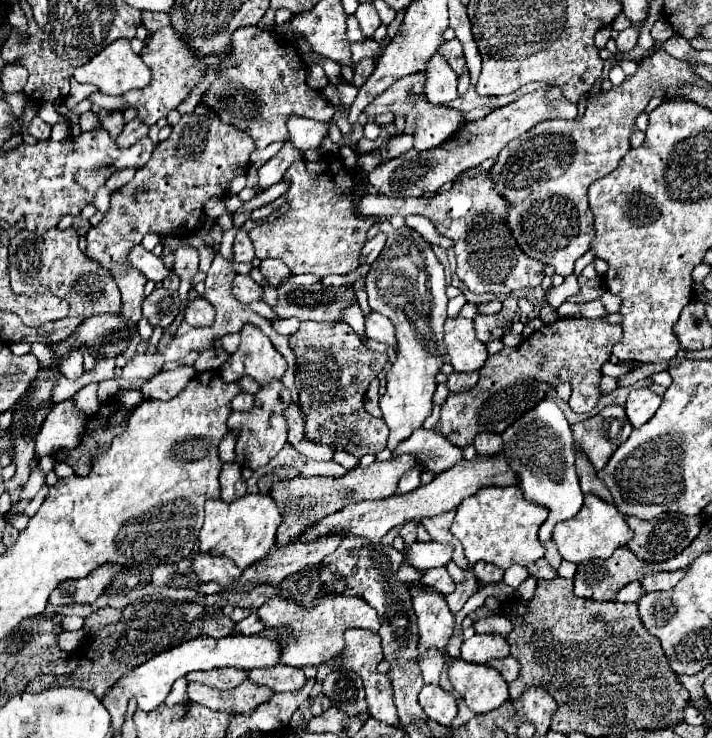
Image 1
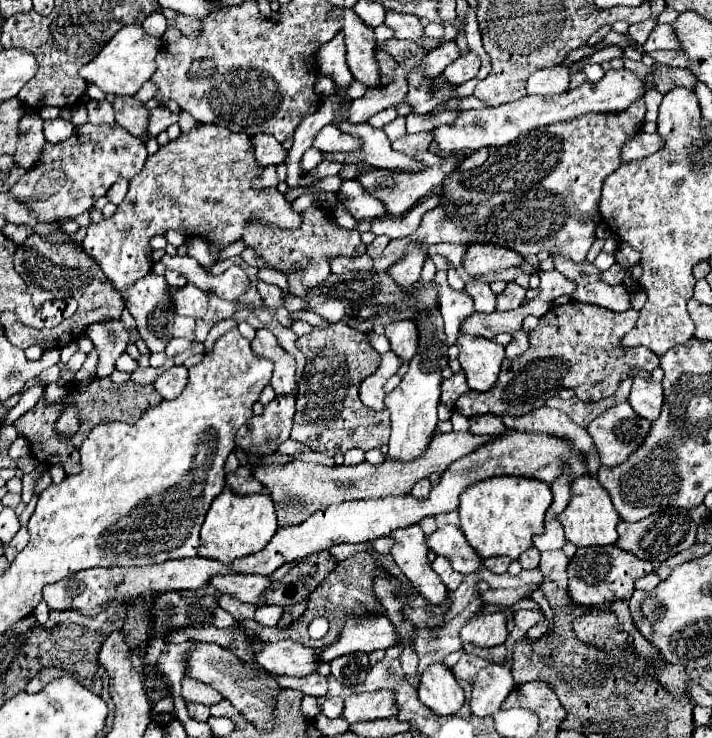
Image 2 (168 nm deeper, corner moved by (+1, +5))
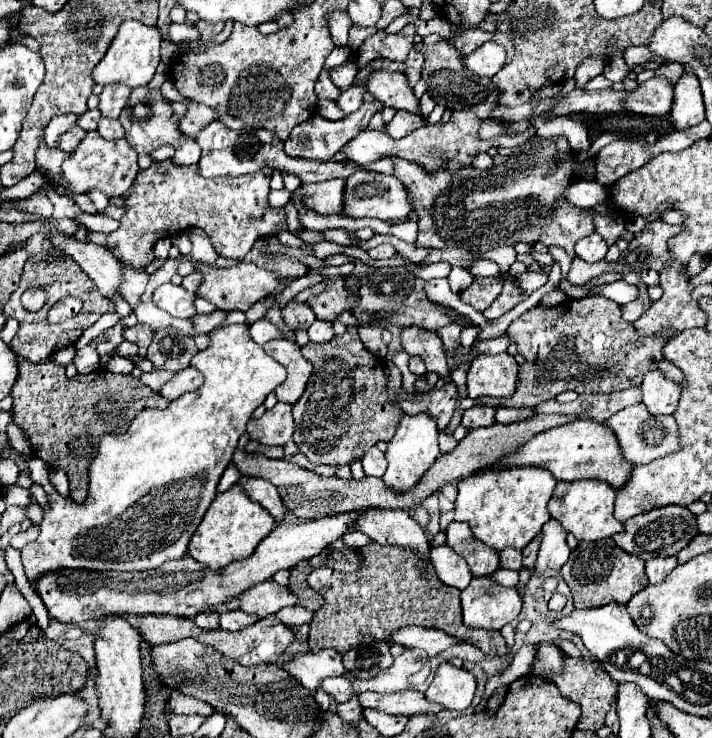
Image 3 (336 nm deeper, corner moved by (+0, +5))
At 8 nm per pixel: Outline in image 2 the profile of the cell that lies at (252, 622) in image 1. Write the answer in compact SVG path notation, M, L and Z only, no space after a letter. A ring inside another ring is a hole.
M264 606L264 608L256 610L254 620L260 622L262 626L276 626L278 620L282 618L282 612L284 612L282 606Z

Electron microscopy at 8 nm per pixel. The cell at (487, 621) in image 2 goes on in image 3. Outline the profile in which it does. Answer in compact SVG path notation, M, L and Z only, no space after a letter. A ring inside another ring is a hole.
M473 578L461 592L463 624L467 628L501 630L521 612L521 596L517 588L505 588L491 578Z

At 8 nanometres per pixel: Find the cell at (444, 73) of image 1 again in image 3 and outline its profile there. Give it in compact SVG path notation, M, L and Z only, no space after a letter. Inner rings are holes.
M495 42L483 44L463 58L463 66L469 72L477 76L489 76L489 78L503 68L503 62L505 62L505 48Z

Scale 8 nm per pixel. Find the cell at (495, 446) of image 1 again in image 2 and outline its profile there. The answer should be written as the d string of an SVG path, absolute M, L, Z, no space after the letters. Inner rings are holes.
M482 414L482 416L472 416L470 418L470 432L472 434L488 434L488 436L498 436L506 432L506 426L502 424L500 416L494 414Z

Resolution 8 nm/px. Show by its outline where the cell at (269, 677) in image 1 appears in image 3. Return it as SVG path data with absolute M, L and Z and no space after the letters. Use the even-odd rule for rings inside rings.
M343 676L339 678L325 678L319 688L323 692L327 692L335 702L347 702L351 696L353 696L353 690L351 690L351 682Z

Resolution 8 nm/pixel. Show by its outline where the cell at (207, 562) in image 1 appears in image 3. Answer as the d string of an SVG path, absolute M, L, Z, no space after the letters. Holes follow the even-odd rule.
M271 578L247 588L245 592L241 592L237 596L237 600L239 600L239 608L243 612L257 614L259 618L275 614L285 606L297 604L297 600L295 600L295 596L291 596L289 588L277 584Z

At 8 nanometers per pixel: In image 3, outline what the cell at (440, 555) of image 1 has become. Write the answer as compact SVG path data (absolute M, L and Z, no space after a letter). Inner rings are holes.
M451 522L445 530L445 544L465 558L471 574L475 578L489 576L499 568L499 554L493 548L487 548L481 540L473 538L469 526L465 522Z

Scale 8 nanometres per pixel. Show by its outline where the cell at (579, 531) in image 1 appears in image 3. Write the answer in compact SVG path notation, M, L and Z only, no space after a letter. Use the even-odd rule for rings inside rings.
M573 480L573 482L557 482L555 494L551 496L547 510L551 518L559 520L563 528L571 532L577 540L595 542L623 532L623 524L613 516L613 506L615 506L615 490L607 482Z

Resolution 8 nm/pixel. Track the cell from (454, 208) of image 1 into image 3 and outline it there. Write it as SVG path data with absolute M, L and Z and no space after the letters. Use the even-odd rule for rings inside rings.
M333 178L327 182L303 186L303 200L317 214L343 214L343 198L345 198L345 180Z

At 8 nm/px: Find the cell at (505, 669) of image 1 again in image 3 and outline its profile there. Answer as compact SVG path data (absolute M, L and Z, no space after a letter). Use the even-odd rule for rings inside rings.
M371 542L359 550L363 566L357 572L345 574L331 568L317 568L309 574L309 586L317 590L325 604L315 612L309 630L309 648L319 652L323 648L335 648L339 654L349 652L359 638L373 636L385 640L391 632L403 626L435 628L455 638L481 648L489 656L503 656L507 652L501 632L475 632L463 628L461 622L461 590L445 586L429 562L427 574L419 572L419 560L411 550L395 546L381 546Z

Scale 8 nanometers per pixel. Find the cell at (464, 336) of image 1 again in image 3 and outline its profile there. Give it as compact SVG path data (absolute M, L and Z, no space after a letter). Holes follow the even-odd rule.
M507 352L503 354L479 354L473 358L467 374L469 398L495 396L507 398L515 392L519 364Z

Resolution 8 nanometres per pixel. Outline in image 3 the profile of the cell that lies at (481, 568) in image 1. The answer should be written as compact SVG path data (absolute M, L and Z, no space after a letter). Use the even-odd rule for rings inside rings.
M505 548L499 552L499 564L501 568L511 568L511 570L521 570L521 552L513 548Z

